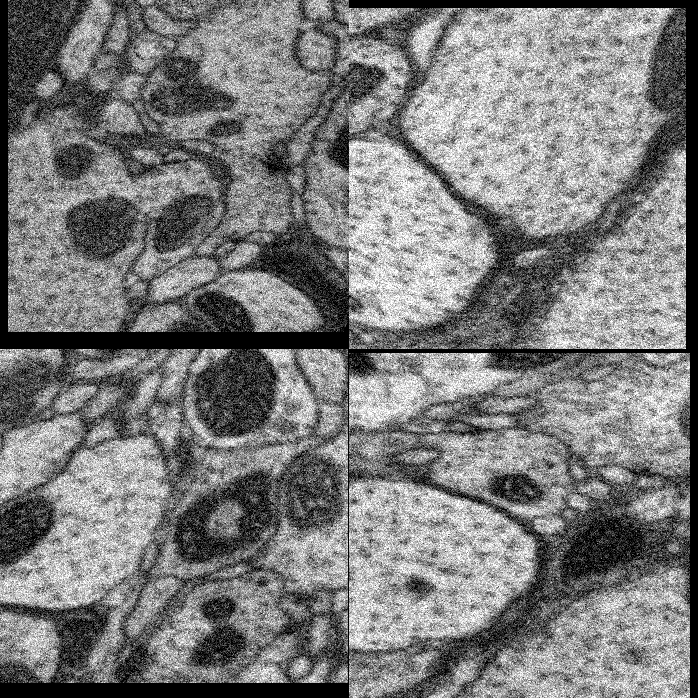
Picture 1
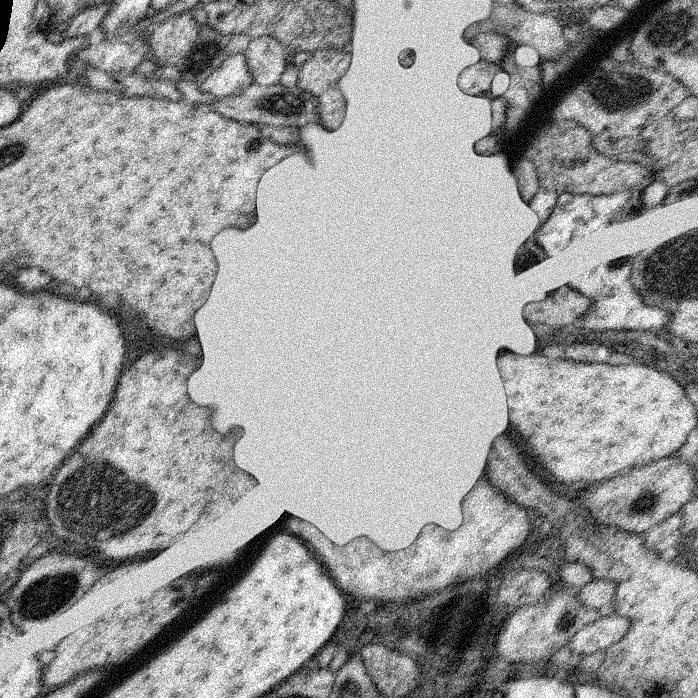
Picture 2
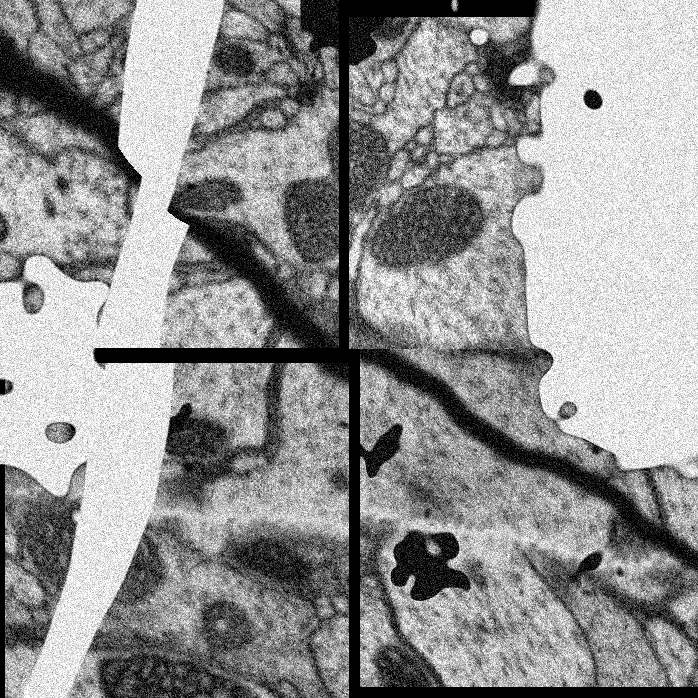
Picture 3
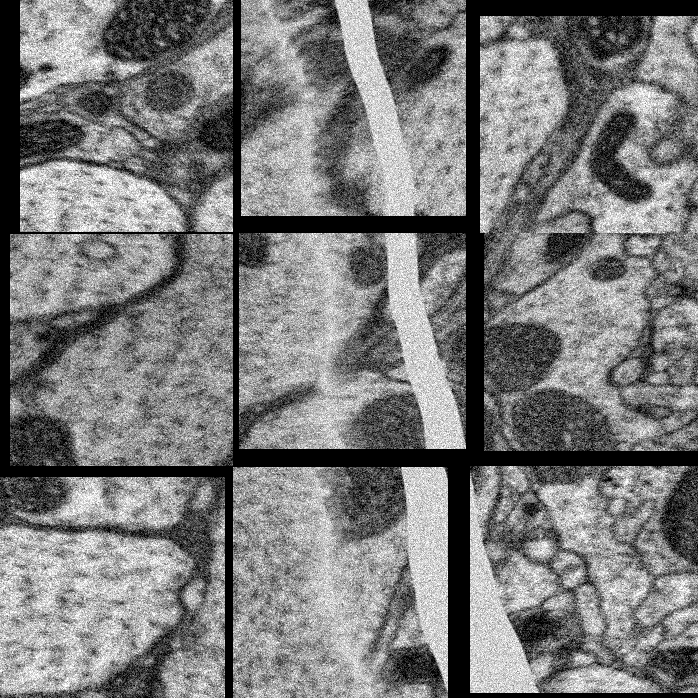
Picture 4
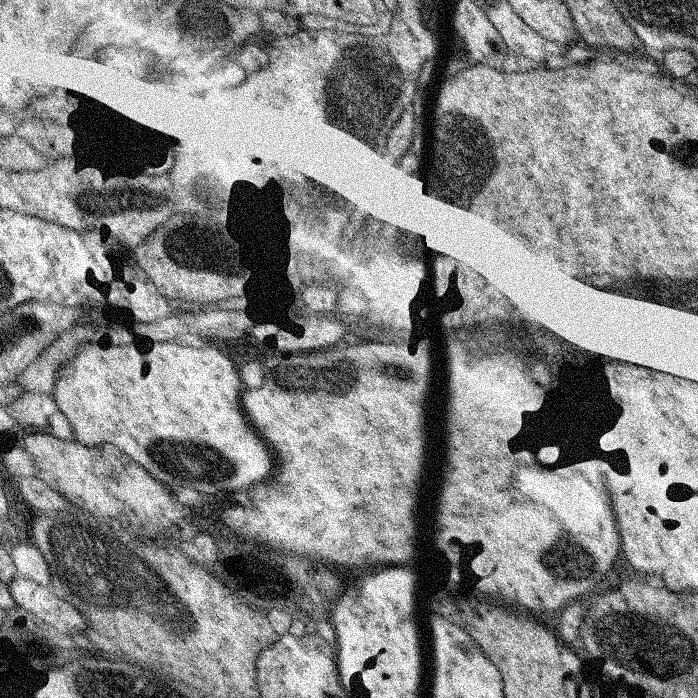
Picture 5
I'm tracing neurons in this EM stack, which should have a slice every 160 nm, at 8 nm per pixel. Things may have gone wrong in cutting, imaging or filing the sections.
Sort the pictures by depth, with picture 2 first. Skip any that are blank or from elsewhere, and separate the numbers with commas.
2, 4, 3, 5, 1

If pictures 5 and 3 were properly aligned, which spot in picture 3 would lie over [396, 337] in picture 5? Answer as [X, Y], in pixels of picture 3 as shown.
[361, 337]

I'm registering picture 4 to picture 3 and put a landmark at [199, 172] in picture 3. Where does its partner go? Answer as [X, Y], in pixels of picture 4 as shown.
[641, 275]

